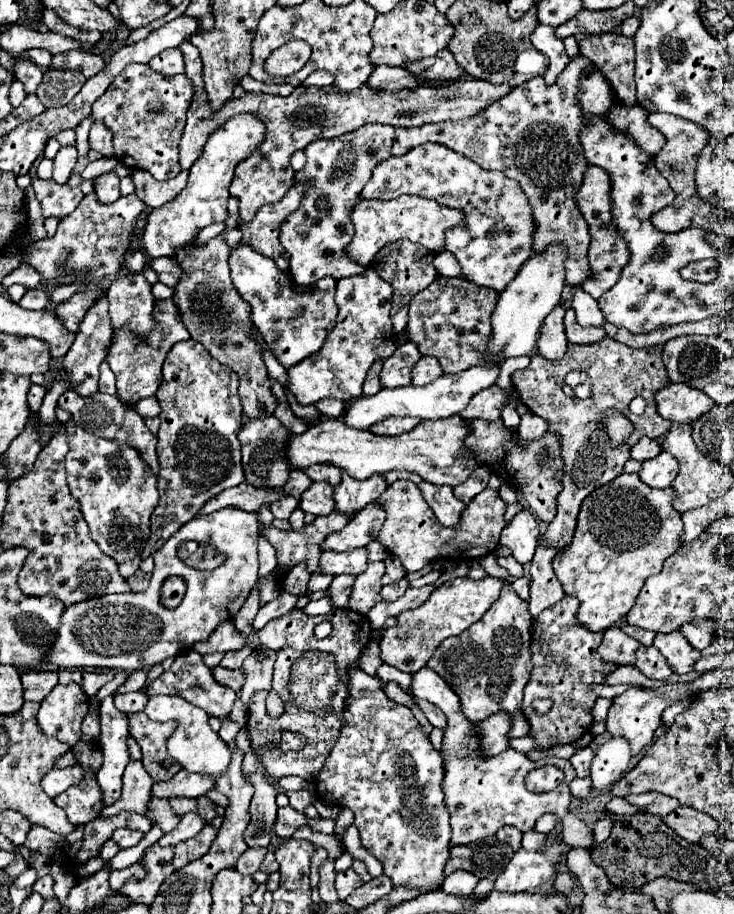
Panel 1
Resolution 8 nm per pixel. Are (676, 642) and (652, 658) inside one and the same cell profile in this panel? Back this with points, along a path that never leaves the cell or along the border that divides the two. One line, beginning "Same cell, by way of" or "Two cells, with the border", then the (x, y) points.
Two cells, with the border (653, 645), (663, 654), (664, 659), (667, 659), (668, 667), (671, 667), (674, 673)

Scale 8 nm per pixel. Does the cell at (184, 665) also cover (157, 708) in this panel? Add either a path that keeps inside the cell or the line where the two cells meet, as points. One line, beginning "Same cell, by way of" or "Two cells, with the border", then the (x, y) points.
Two cells, with the border (150, 697), (158, 695), (180, 696), (187, 700), (187, 702), (202, 708), (210, 717)

